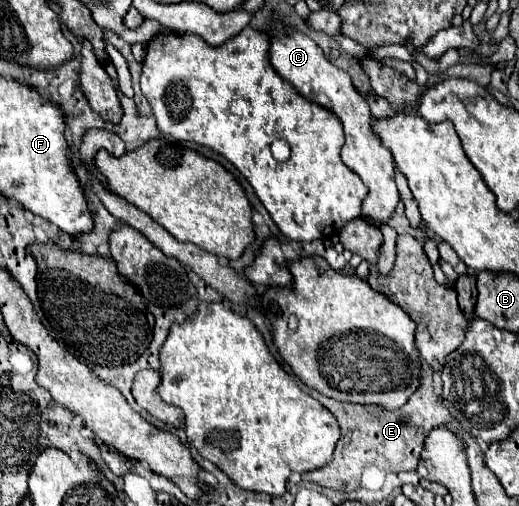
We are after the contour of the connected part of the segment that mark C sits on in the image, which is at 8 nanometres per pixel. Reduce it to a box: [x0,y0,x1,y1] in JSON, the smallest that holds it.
[270,21,400,223]

